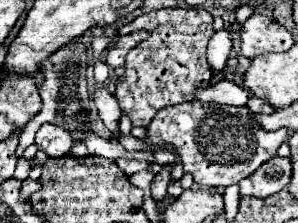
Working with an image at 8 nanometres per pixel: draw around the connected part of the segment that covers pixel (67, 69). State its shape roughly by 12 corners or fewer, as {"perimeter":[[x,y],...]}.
{"perimeter":[[86,47],[58,49],[40,69],[42,109],[24,127],[18,157],[42,123],[86,129]]}

